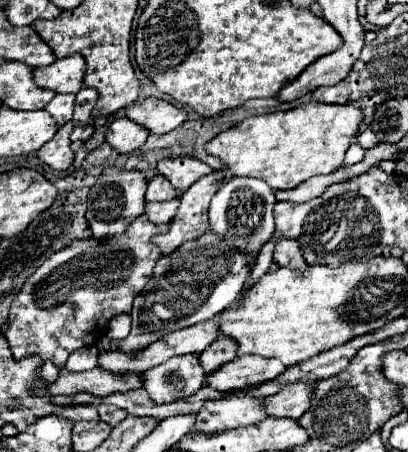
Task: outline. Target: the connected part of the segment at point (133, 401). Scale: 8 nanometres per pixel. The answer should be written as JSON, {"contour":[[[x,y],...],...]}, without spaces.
{"contour":[[[202,387],[200,393],[192,395],[192,399],[156,405],[148,397],[148,393],[144,393],[144,389],[140,389],[140,391],[130,391],[130,393],[116,393],[112,397],[106,397],[106,401],[112,403],[112,405],[116,405],[116,407],[122,407],[126,413],[132,413],[132,415],[138,415],[138,417],[142,415],[142,417],[162,419],[162,417],[170,417],[170,415],[196,413],[196,409],[200,409],[204,401],[214,399],[218,395],[222,395],[222,393],[220,391],[212,391],[208,387]]]}

